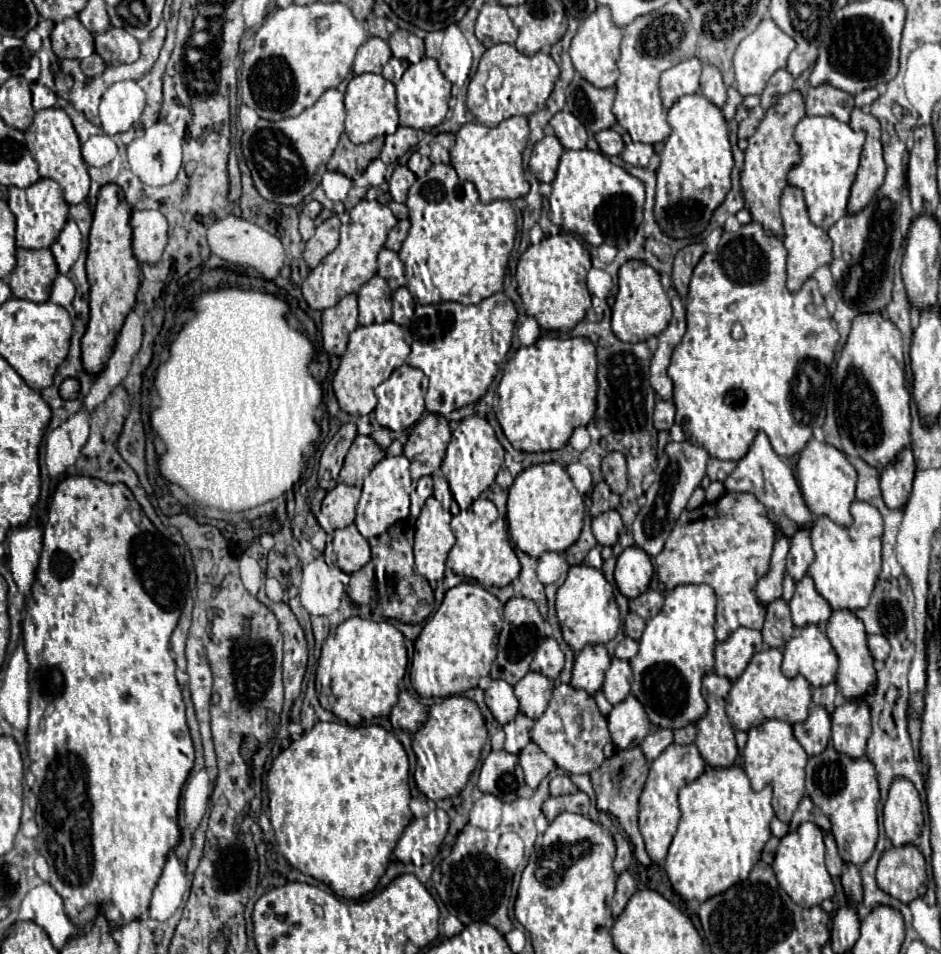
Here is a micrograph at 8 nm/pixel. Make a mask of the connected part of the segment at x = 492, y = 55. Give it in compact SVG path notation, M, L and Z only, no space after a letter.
M500 43L486 49L486 53L482 55L478 71L474 73L468 85L466 105L472 111L472 115L486 127L496 127L498 123L514 115L528 117L546 103L558 75L560 69L550 55L540 51L528 57L522 55L514 45Z

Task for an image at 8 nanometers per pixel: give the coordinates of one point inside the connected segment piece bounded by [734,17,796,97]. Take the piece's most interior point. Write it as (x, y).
(760, 55)

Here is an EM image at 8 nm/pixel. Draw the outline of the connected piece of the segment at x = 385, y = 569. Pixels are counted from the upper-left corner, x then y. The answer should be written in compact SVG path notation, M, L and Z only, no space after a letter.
M392 525L384 535L370 539L372 547L372 559L368 565L364 565L358 575L350 575L352 583L346 589L350 599L356 605L370 605L372 613L386 617L386 619L398 619L408 625L422 623L434 609L434 591L430 583L416 573L414 569L414 557L412 557L412 541L406 533L406 525Z

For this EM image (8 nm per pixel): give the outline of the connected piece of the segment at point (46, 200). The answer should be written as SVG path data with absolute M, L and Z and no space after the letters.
M38 179L28 189L10 187L8 205L16 217L16 245L24 249L50 247L68 219L68 205L62 199L62 187L52 179Z

